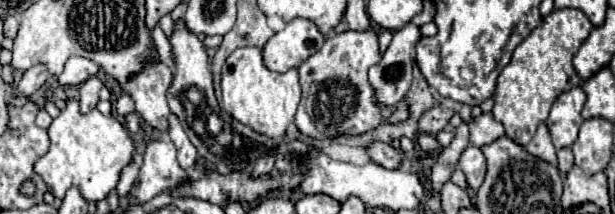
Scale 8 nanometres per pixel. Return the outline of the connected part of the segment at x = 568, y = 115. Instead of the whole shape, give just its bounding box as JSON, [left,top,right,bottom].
[546,88,586,150]

